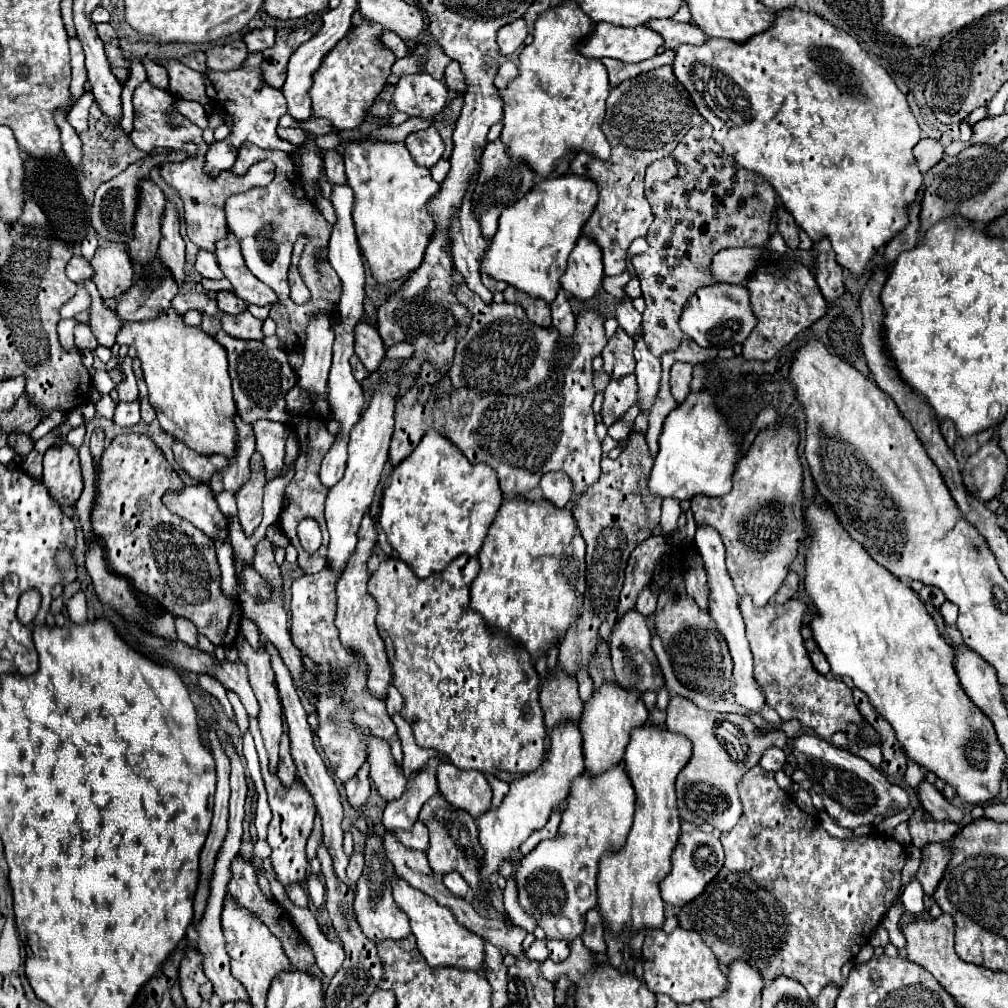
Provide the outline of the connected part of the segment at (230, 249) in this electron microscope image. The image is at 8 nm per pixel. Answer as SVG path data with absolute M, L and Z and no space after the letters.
M228 234L224 240L216 242L216 252L214 254L216 254L220 270L224 272L224 276L236 288L236 296L242 298L246 304L264 306L264 304L274 304L278 300L274 290L268 288L266 284L262 284L246 268L244 260L242 260L242 254L240 254L238 240L236 240L234 234Z

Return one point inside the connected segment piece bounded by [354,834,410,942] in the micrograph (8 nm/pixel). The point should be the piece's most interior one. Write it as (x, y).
(379, 917)

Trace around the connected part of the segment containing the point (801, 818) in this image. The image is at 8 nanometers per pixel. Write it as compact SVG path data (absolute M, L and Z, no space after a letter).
M754 766L744 778L742 782L738 784L738 792L740 792L740 798L742 798L742 804L744 804L744 812L738 820L738 824L734 826L734 830L730 832L724 832L720 836L720 842L724 846L724 852L726 852L726 862L724 862L724 868L720 870L720 874L706 886L706 892L702 896L696 898L696 902L690 902L688 906L682 908L682 912L678 914L678 920L680 920L680 926L682 928L688 928L688 930L696 930L704 942L708 944L708 948L712 948L712 952L716 954L716 958L722 962L722 964L730 964L730 960L746 960L750 966L758 968L762 978L764 978L764 984L770 984L776 976L780 974L786 974L786 976L792 976L796 978L810 994L810 998L814 1000L820 990L828 984L828 982L836 982L836 984L842 984L842 976L840 976L840 968L852 960L860 948L866 944L868 936L874 934L876 926L884 920L884 916L888 914L890 906L894 904L894 898L898 894L898 888L900 888L900 872L906 864L906 850L888 834L880 834L880 832L874 832L868 836L860 836L860 838L848 838L848 840L840 840L840 838L834 838L830 836L822 824L814 818L814 816L808 816L804 814L796 804L794 800L782 792L774 780L774 772L766 772L764 768L760 766Z

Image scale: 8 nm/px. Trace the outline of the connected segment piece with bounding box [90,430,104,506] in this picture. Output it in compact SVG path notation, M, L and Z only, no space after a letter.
M102 430L94 432L92 438L90 438L90 454L92 454L92 464L94 464L94 500L92 500L92 506L96 504L96 494L98 494L98 462L100 462L100 456L104 452L104 434Z

